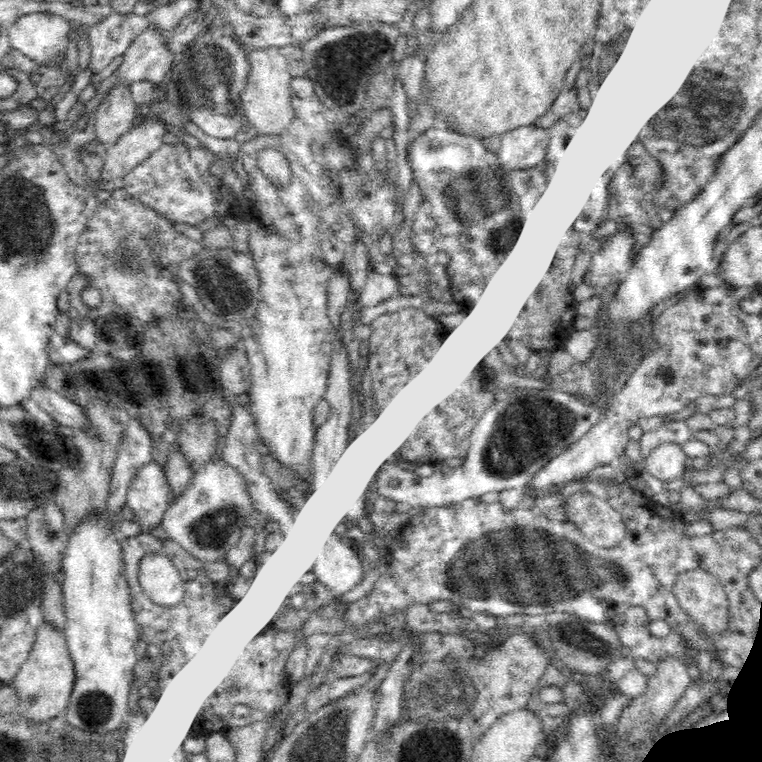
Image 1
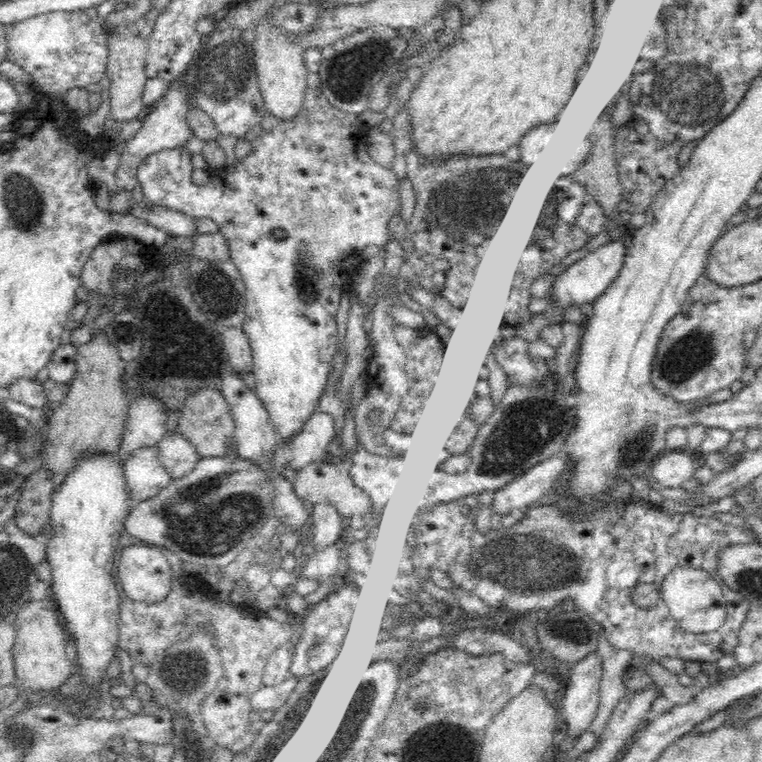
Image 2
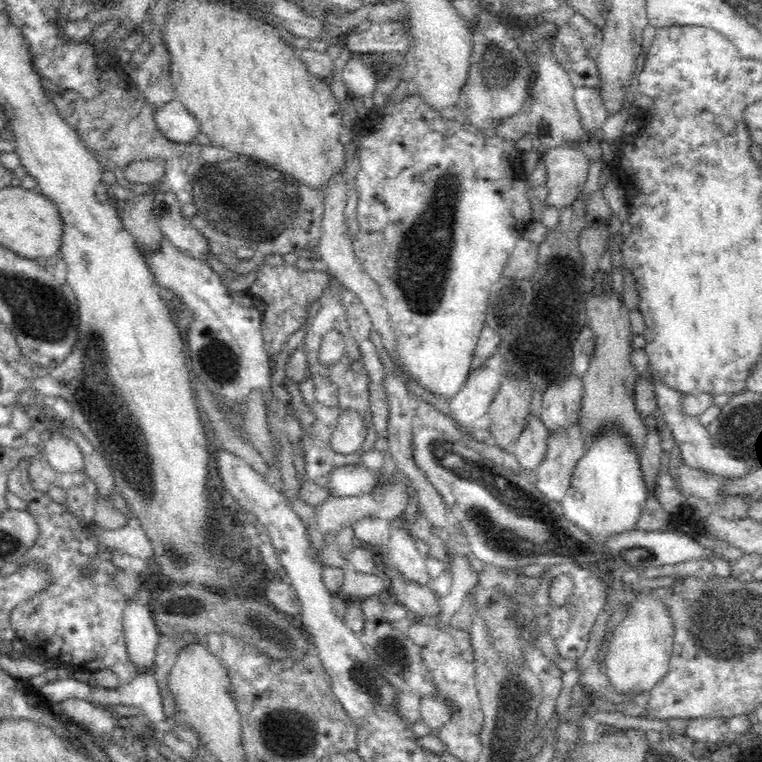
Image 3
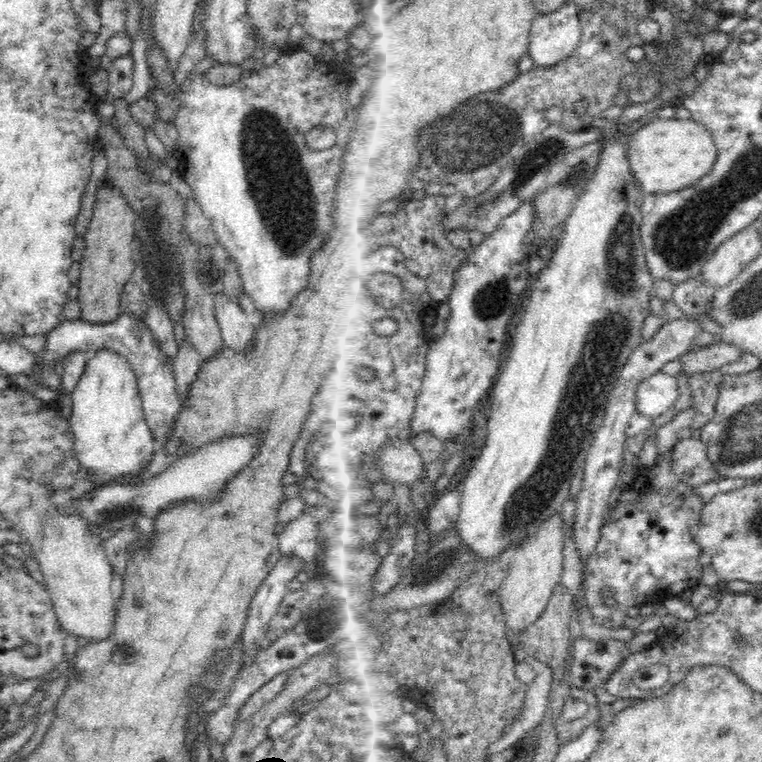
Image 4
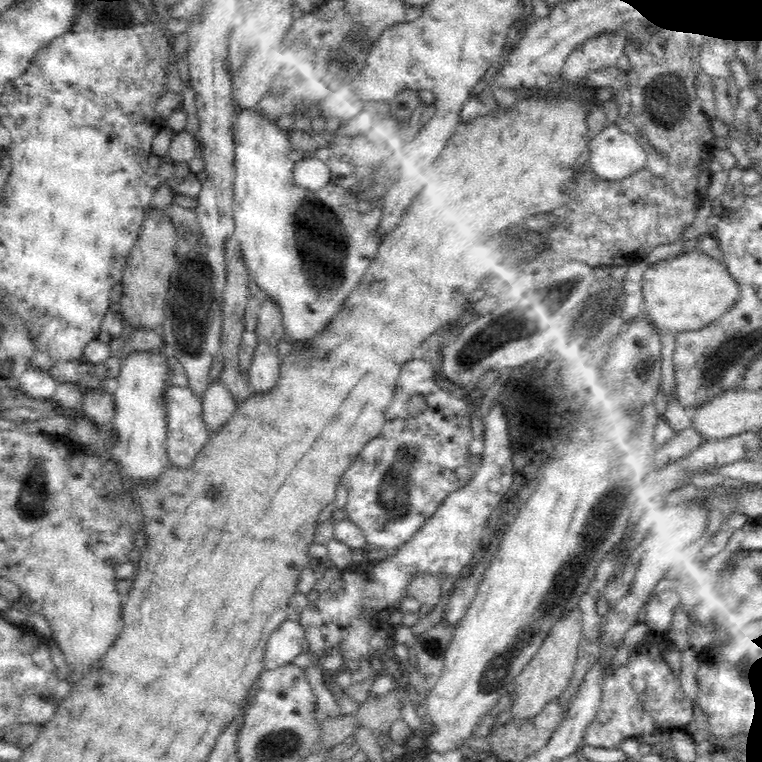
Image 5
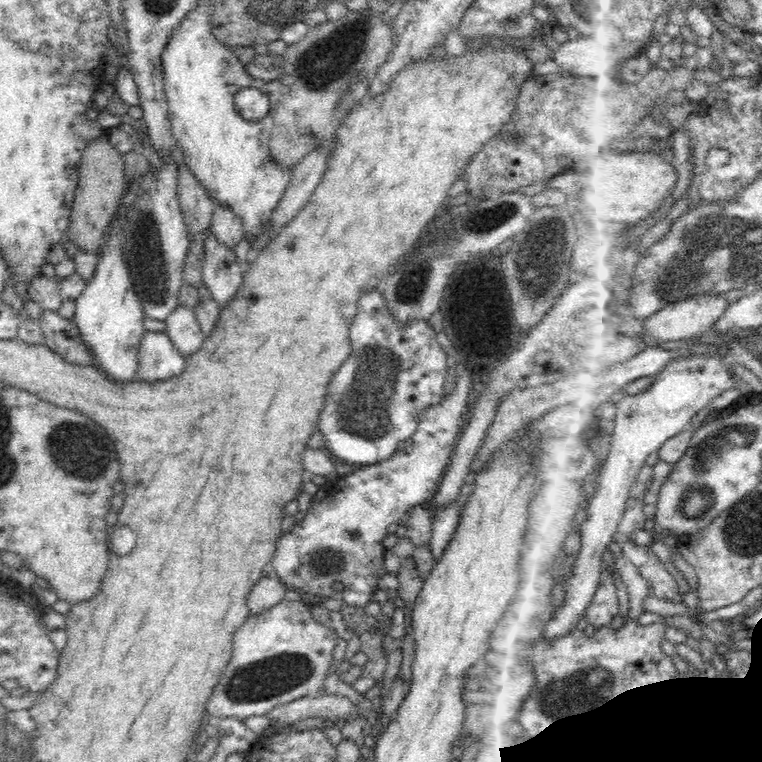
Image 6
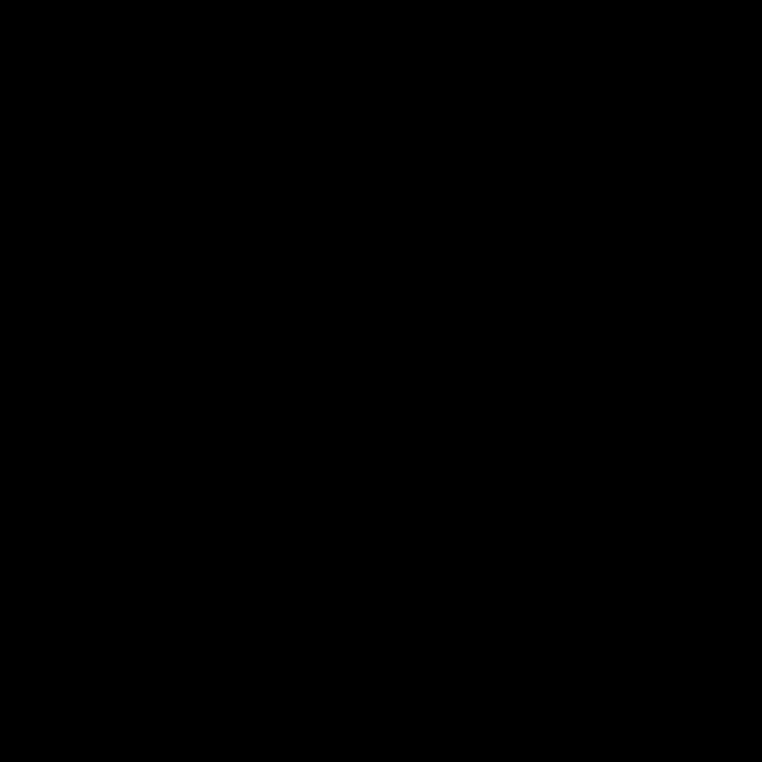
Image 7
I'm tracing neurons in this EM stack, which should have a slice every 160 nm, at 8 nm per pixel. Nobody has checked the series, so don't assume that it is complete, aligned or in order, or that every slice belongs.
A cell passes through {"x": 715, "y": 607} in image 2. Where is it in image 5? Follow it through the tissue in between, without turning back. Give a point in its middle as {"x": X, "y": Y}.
{"x": 744, "y": 684}

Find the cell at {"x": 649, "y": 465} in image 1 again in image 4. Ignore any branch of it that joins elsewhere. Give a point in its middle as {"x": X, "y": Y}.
{"x": 658, "y": 395}

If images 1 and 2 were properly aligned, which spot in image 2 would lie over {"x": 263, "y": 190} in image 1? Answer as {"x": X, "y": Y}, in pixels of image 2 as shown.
{"x": 265, "y": 195}

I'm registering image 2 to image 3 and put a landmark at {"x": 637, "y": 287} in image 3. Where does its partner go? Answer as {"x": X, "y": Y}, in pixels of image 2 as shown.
{"x": 82, "y": 268}

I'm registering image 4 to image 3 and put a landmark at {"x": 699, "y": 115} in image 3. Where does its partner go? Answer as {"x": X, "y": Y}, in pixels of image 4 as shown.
{"x": 10, "y": 78}

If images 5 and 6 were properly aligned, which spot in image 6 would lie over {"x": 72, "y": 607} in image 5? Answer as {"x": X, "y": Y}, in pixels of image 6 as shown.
{"x": 56, "y": 561}

